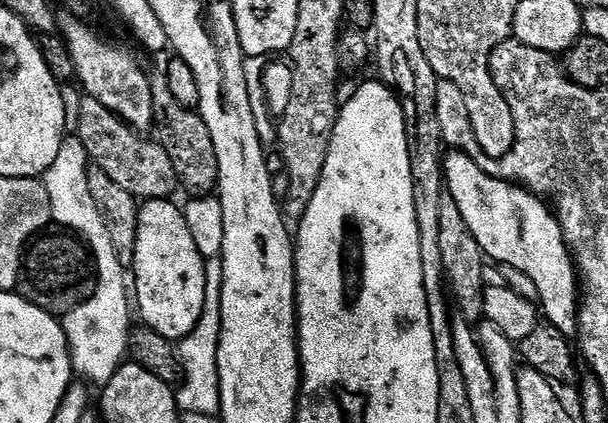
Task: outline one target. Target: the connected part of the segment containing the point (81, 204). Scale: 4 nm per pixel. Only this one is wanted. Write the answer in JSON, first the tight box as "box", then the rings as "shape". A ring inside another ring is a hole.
{"box":[42,137,134,388],"shape":[[[65,137],[57,159],[42,176],[42,181],[47,195],[50,196],[53,221],[64,225],[61,227],[72,231],[75,235],[81,236],[85,245],[92,251],[93,261],[96,263],[94,296],[90,296],[90,300],[86,300],[78,308],[63,315],[62,325],[66,332],[68,351],[72,357],[73,371],[79,377],[81,374],[85,378],[81,378],[85,383],[102,388],[125,361],[134,314],[130,309],[130,286],[129,283],[128,286],[124,283],[126,267],[118,260],[118,254],[114,251],[114,244],[111,243],[110,234],[106,230],[105,220],[98,212],[94,196],[90,193],[89,165],[89,156],[80,138]]]}

